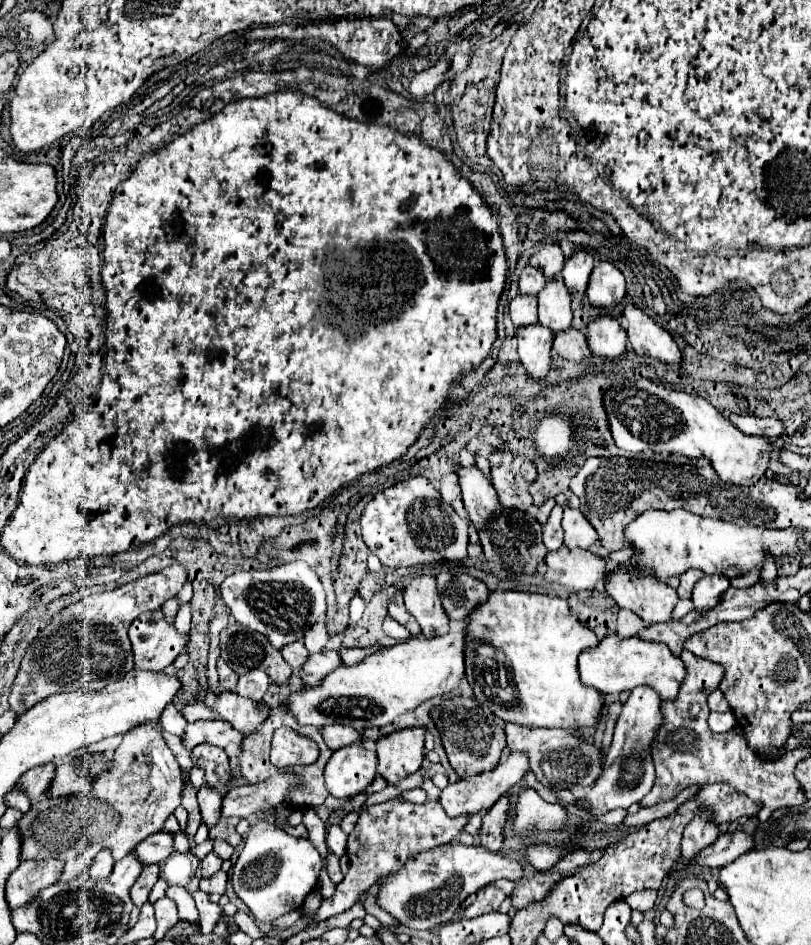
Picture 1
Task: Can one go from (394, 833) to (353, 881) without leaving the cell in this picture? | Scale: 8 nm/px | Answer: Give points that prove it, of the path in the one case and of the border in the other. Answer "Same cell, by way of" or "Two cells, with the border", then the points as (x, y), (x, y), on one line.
Same cell, by way of (382, 864)

